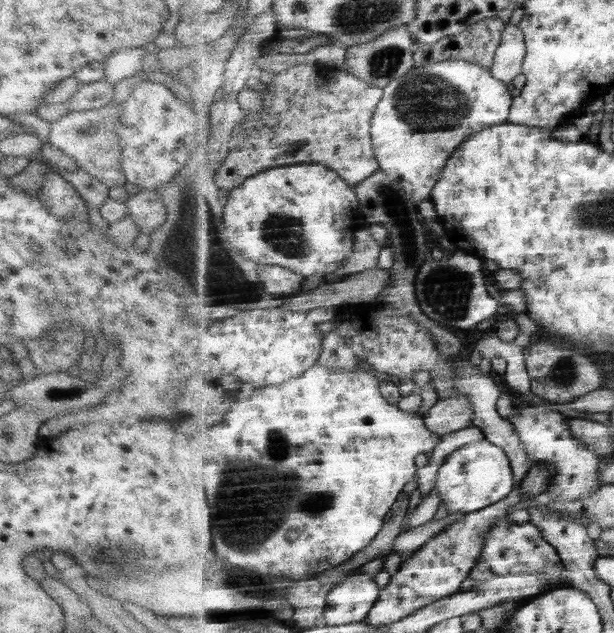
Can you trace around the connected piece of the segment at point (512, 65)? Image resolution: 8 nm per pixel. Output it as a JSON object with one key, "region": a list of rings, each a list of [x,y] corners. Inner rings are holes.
{"region":[[[513,23],[507,24],[496,54],[496,61],[491,68],[492,74],[503,82],[513,82],[519,74],[523,74],[526,54],[527,45],[523,29]]]}

